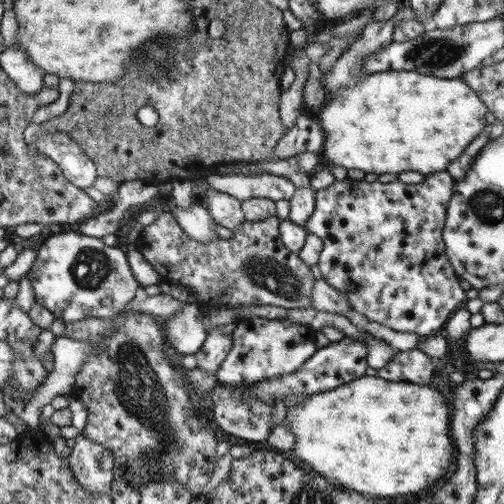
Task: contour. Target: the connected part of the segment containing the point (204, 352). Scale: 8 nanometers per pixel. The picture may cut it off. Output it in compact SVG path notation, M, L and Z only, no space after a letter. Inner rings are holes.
M221 326L209 329L206 331L201 348L194 354L196 366L205 372L215 374L219 363L225 358L231 345L231 336L225 334Z

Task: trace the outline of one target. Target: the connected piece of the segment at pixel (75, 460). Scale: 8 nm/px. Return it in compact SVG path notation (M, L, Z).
M81 435L73 439L68 455L73 479L89 494L109 494L110 482L116 474L113 457L106 448Z

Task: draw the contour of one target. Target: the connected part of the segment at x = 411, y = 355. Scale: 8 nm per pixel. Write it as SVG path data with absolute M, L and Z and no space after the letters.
M420 350L395 351L391 360L376 369L376 376L393 382L408 382L416 385L431 384L433 362Z

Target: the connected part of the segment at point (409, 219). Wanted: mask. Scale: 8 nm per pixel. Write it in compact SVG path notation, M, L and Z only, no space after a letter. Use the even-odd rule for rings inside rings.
M437 172L419 184L397 180L380 183L345 177L334 180L325 190L314 194L314 207L302 226L307 233L317 235L322 242L317 266L322 279L347 298L351 310L365 315L395 332L408 332L423 337L441 328L450 316L467 300L458 278L444 253L442 230L447 202L451 199L454 181L448 172Z

